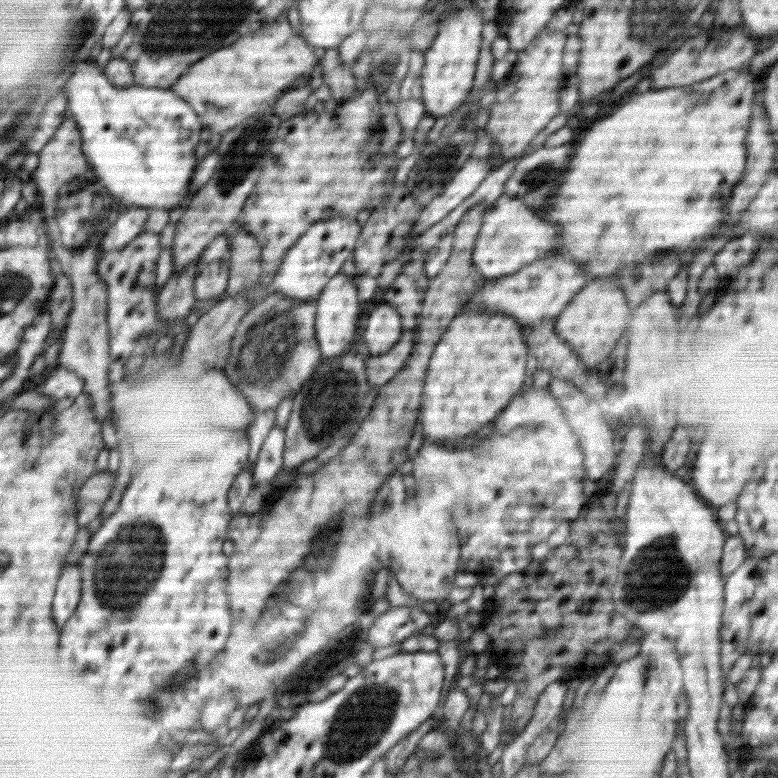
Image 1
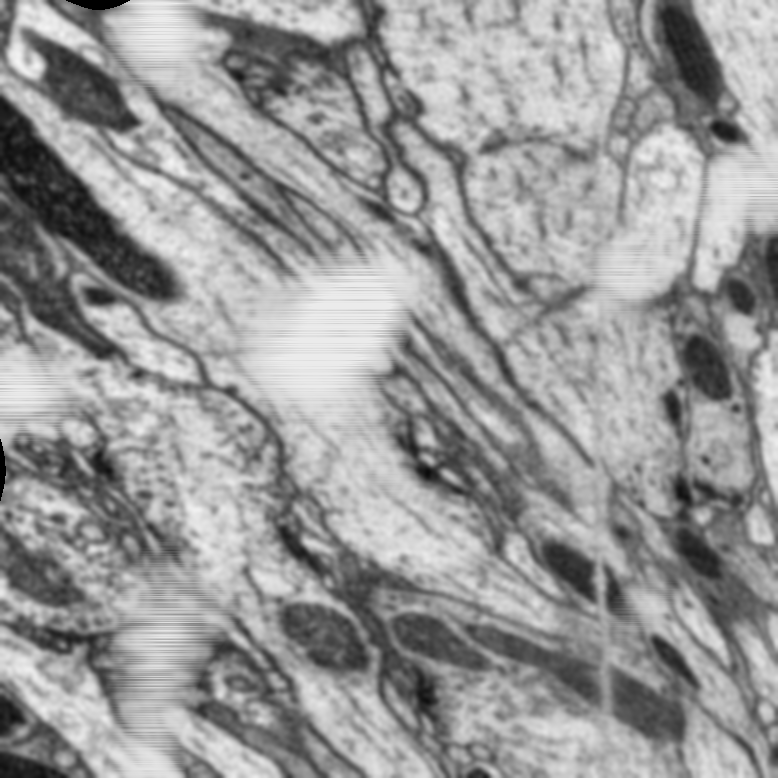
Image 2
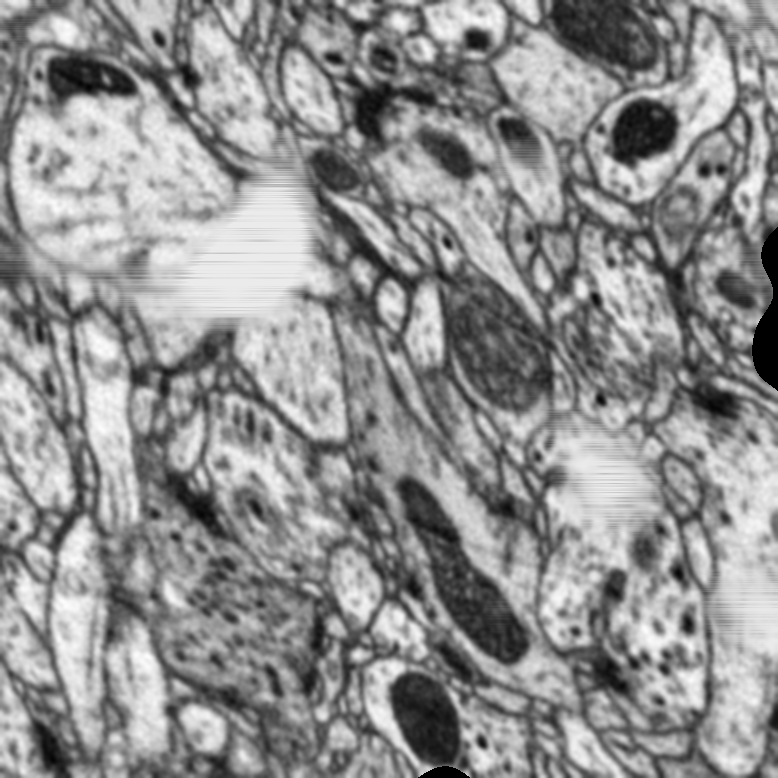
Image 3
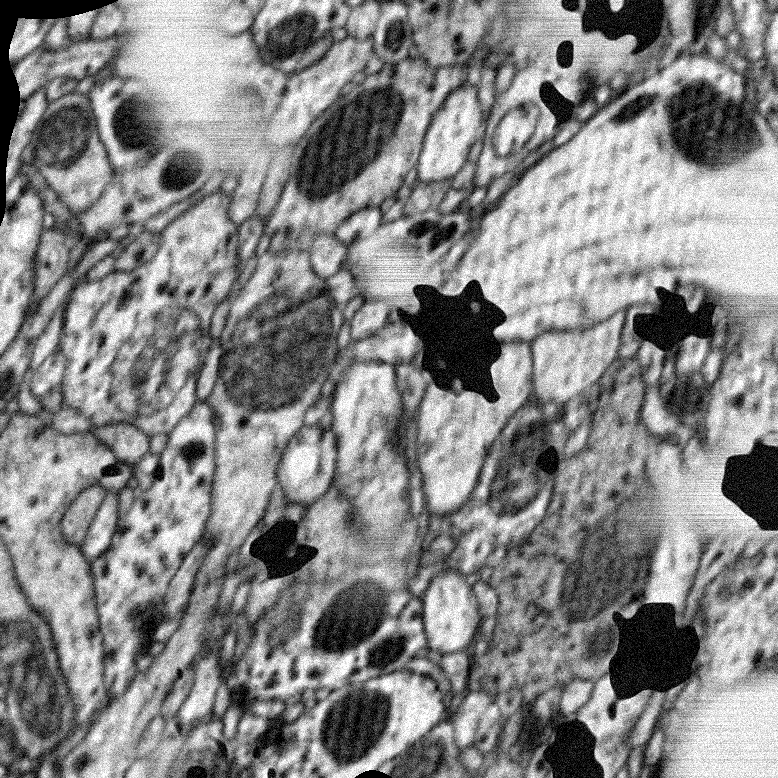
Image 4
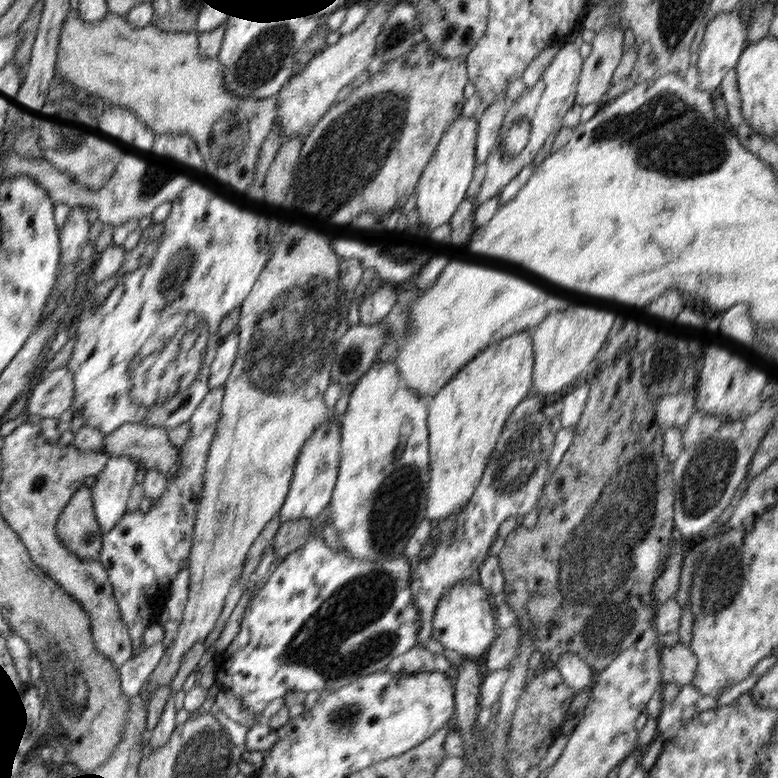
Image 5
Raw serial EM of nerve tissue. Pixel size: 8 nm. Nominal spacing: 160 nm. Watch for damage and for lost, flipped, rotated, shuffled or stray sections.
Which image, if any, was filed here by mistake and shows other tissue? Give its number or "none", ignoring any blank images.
2

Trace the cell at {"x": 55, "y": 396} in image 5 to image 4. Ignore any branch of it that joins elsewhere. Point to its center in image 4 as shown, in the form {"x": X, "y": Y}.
{"x": 49, "y": 376}

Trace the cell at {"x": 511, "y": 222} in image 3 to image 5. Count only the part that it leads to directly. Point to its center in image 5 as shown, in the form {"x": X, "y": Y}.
{"x": 278, "y": 180}

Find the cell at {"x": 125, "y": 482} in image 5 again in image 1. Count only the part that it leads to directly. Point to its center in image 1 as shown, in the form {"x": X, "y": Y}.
{"x": 70, "y": 588}

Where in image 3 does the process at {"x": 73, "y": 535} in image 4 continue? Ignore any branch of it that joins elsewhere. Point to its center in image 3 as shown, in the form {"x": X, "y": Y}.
{"x": 677, "y": 476}

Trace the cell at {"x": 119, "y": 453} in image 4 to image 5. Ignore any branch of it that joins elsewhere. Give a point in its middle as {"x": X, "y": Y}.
{"x": 147, "y": 445}

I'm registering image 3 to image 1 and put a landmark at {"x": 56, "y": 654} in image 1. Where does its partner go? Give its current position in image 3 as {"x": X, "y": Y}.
{"x": 724, "y": 647}

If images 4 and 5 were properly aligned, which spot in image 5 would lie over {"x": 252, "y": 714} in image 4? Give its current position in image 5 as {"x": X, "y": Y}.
{"x": 246, "y": 705}

